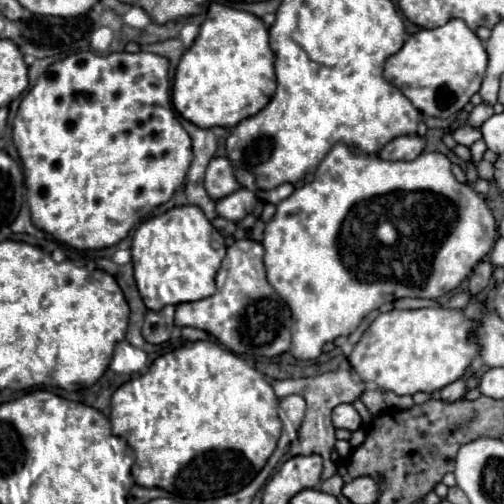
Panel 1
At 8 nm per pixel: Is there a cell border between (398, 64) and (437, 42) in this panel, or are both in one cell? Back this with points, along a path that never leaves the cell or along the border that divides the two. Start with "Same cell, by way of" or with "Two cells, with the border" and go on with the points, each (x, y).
Same cell, by way of (418, 56)

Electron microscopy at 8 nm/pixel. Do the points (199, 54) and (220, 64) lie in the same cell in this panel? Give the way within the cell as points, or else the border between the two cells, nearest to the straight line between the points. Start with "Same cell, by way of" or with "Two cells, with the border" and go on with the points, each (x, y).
Same cell, by way of (209, 60)

